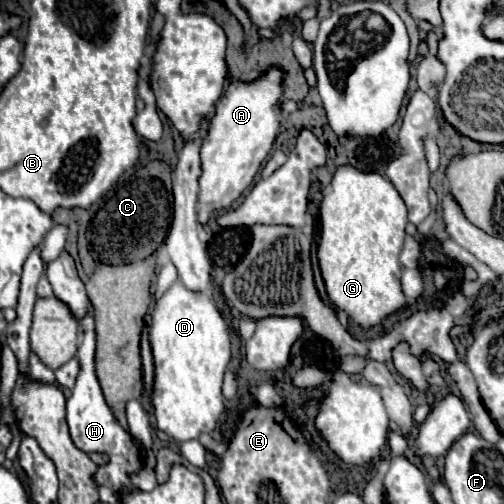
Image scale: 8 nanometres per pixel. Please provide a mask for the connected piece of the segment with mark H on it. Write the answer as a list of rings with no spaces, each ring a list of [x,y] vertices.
[[[88,314],[80,324],[82,324],[82,332],[84,332],[80,348],[78,348],[80,374],[78,374],[76,386],[72,390],[72,396],[68,398],[68,404],[66,404],[66,422],[68,422],[68,428],[70,428],[70,438],[76,444],[76,448],[86,452],[86,454],[100,452],[100,454],[108,456],[106,470],[96,470],[94,476],[92,476],[98,488],[106,486],[106,488],[110,488],[114,492],[120,492],[120,494],[134,492],[136,486],[130,482],[130,476],[136,474],[144,466],[144,460],[138,456],[138,446],[134,444],[132,436],[112,416],[112,412],[110,412],[110,408],[108,408],[108,404],[106,404],[106,400],[102,396],[100,384],[96,380],[96,374],[94,374],[96,334],[94,334],[94,318],[92,318],[92,314]]]

